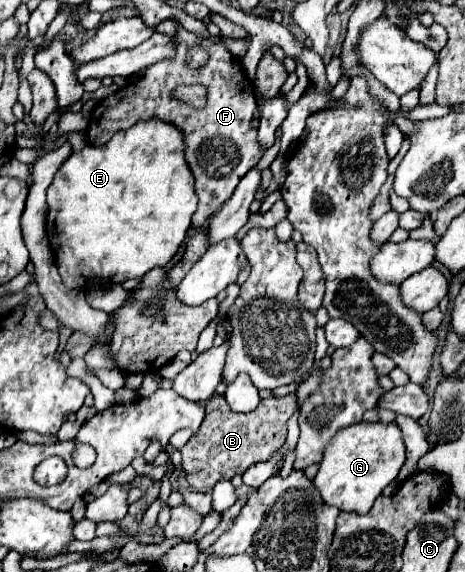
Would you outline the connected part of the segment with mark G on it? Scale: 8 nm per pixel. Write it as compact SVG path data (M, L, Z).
M357 422L337 432L329 442L313 482L325 504L365 514L383 488L397 478L405 460L405 444L397 422Z

